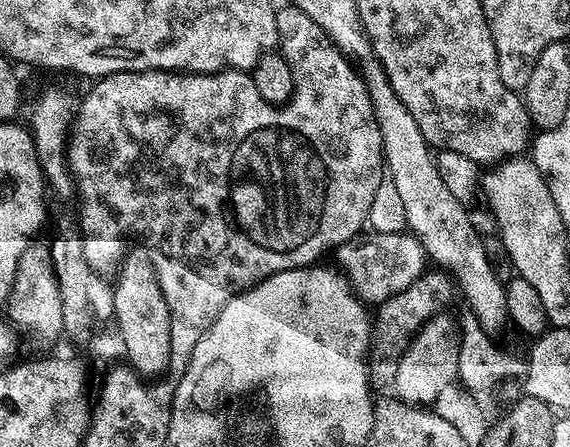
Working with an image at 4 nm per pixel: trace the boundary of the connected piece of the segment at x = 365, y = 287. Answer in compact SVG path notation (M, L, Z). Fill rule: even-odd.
M386 231L375 239L363 243L351 242L341 248L341 268L359 299L370 305L384 302L396 293L404 293L412 281L416 281L427 270L428 260L422 243L413 233L401 235L398 231Z

